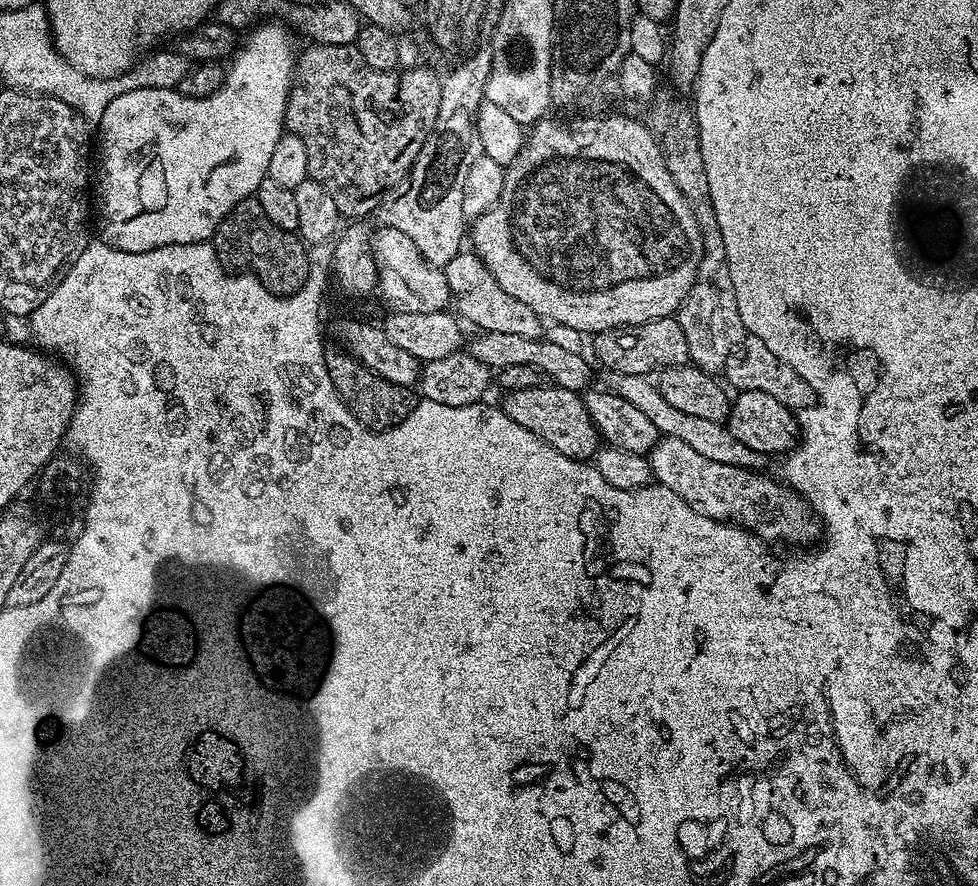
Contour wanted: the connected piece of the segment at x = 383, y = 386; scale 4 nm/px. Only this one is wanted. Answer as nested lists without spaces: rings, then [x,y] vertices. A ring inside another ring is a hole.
[[[343,350],[327,353],[326,370],[330,374],[330,382],[334,382],[334,390],[338,390],[354,418],[358,418],[362,426],[371,428],[373,432],[382,432],[386,428],[402,423],[418,403],[417,393],[412,388],[403,388],[394,382],[386,382],[386,378],[374,374]]]

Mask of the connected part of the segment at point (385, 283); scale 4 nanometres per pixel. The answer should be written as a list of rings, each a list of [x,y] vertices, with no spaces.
[[[381,227],[380,233],[371,237],[371,254],[376,261],[376,275],[379,277],[378,292],[384,295],[389,309],[397,312],[442,312],[449,307],[450,293],[444,277],[443,267],[428,264],[402,234],[402,230]]]

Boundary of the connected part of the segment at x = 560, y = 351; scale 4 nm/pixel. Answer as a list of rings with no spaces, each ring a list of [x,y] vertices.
[[[481,331],[467,345],[467,352],[478,362],[482,362],[488,368],[499,370],[506,366],[534,366],[555,387],[565,388],[583,393],[589,387],[592,380],[592,368],[572,348],[564,344],[555,344],[552,340],[541,338],[522,338],[522,334],[498,334],[497,332]]]

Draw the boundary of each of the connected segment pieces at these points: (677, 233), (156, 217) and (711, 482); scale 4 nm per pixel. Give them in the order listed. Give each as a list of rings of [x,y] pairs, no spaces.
[[[605,114],[595,118],[572,118],[569,124],[559,124],[553,118],[545,118],[533,125],[525,135],[524,144],[505,167],[502,194],[495,208],[486,214],[475,217],[470,224],[470,244],[480,261],[494,274],[498,286],[510,294],[510,298],[518,298],[525,306],[530,306],[541,321],[553,320],[564,328],[573,328],[576,332],[610,332],[614,328],[623,328],[633,324],[645,324],[663,316],[672,316],[679,312],[680,305],[694,286],[700,259],[704,256],[702,234],[686,198],[674,186],[674,178],[670,178],[670,170],[666,170],[666,162],[662,158],[660,142],[656,139],[651,127],[632,116],[616,116]]]
[[[264,22],[253,27],[247,33],[248,41],[237,47],[224,73],[224,84],[209,96],[184,96],[175,88],[172,89],[134,89],[126,94],[118,94],[110,106],[106,106],[106,114],[98,121],[98,168],[100,164],[100,220],[104,225],[100,232],[103,243],[127,252],[145,252],[158,250],[158,246],[174,246],[175,244],[203,244],[211,241],[218,230],[222,218],[238,206],[238,202],[255,197],[258,186],[268,179],[270,158],[274,155],[274,145],[284,135],[284,115],[288,91],[292,88],[292,77],[298,69],[298,56],[292,53],[292,40],[289,29],[280,22]]]
[[[661,436],[652,448],[650,463],[652,475],[662,487],[674,490],[674,494],[678,494],[678,498],[682,498],[691,508],[698,510],[698,514],[709,516],[712,520],[731,522],[746,528],[765,542],[785,540],[788,544],[808,544],[816,535],[821,535],[822,524],[813,512],[811,504],[787,484],[779,479],[776,481],[768,476],[760,476],[764,474],[750,468],[735,468],[722,466],[722,462],[710,462],[710,458],[698,454],[698,450],[693,450],[687,442],[682,442],[682,438]]]

